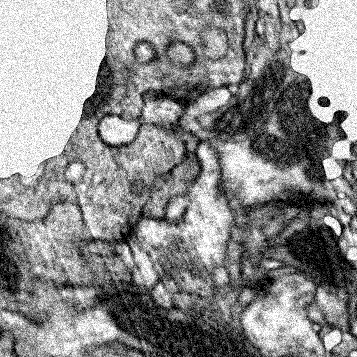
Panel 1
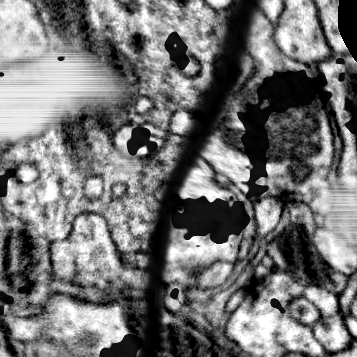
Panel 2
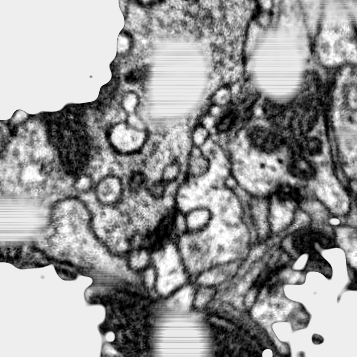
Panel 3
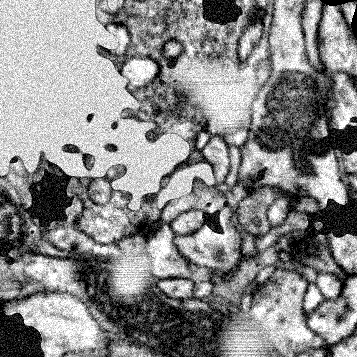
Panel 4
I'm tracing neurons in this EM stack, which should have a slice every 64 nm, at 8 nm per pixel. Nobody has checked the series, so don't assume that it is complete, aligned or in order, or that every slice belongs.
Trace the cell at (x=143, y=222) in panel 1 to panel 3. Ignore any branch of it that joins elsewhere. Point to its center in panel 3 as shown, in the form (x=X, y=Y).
(x=226, y=239)

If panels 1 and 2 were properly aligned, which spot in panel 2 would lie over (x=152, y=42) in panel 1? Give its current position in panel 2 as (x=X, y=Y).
(x=197, y=58)

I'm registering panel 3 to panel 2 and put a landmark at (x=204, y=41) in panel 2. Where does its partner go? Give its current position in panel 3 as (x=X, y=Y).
(x=174, y=32)

